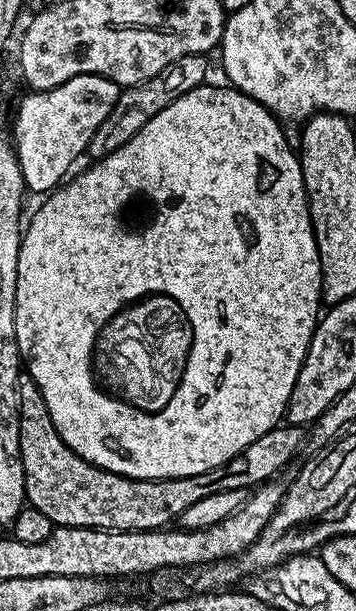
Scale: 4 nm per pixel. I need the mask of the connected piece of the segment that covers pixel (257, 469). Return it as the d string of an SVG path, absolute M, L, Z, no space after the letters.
M27 375L18 377L18 414L22 416L22 469L26 477L25 500L34 508L42 509L58 527L97 527L107 531L155 531L179 520L190 505L210 497L210 493L226 493L226 489L248 491L275 480L276 475L306 443L306 431L300 425L278 425L270 433L262 433L258 441L246 445L242 453L230 457L206 473L177 479L131 479L110 473L87 463L54 429L50 409L42 397L42 389Z

